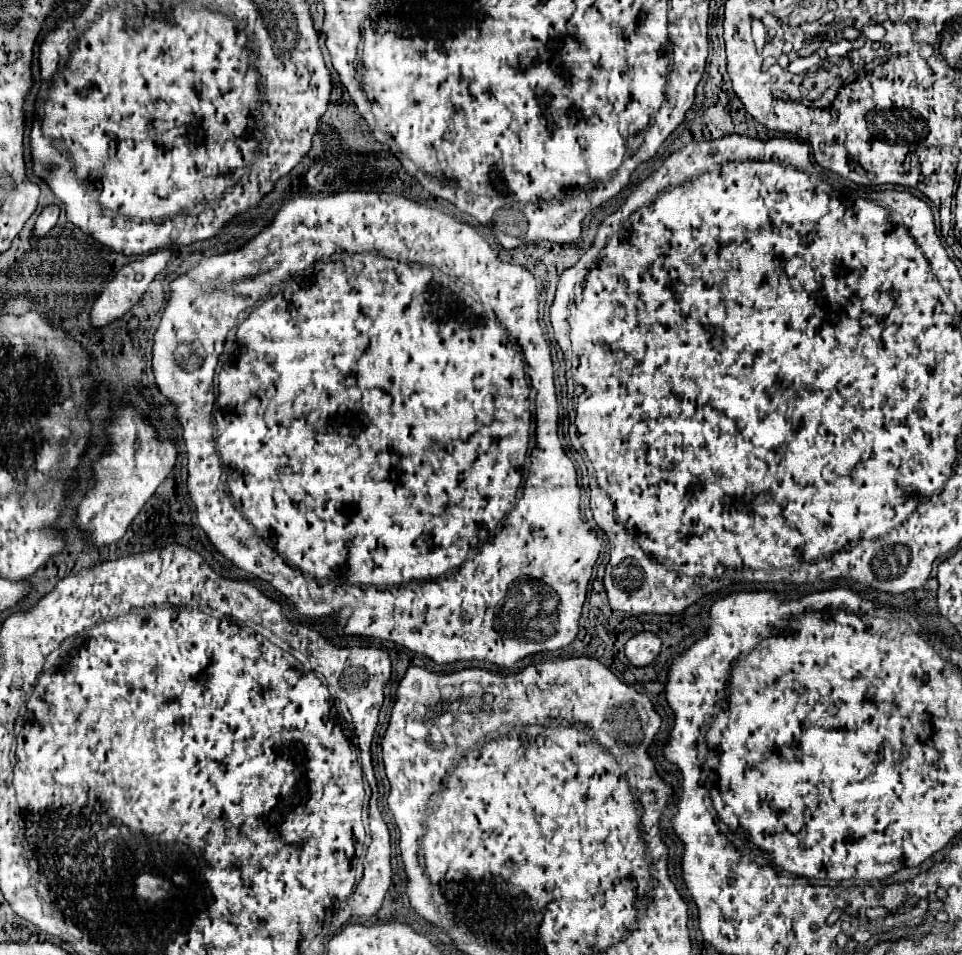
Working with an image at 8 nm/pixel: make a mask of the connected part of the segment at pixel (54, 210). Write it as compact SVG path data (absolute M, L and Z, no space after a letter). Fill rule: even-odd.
M48 205L48 207L44 207L42 213L38 215L38 221L36 221L36 227L34 227L34 235L36 235L36 237L48 235L48 231L56 225L58 215L60 215L60 207L58 207L58 205Z

